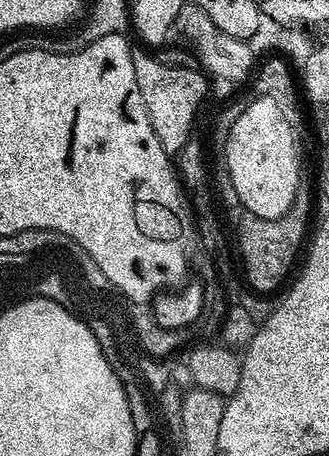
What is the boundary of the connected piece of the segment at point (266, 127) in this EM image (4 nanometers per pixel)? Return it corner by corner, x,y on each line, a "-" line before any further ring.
268,96
252,97
252,102
242,107
237,122
228,133
225,153
227,153
227,174
231,177
231,186
239,197
246,213
253,218
280,218
289,212
295,203
295,193
301,181
299,175
299,146
295,143
296,127
291,124
277,102

